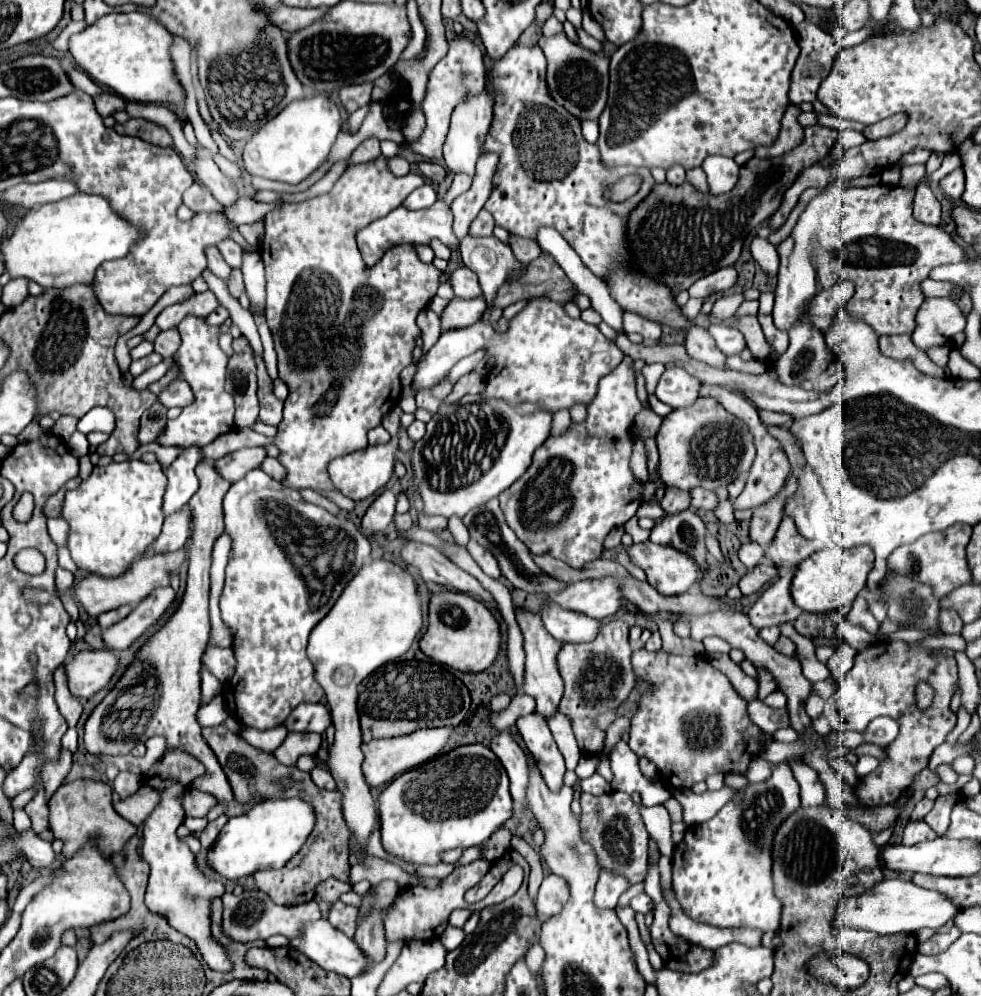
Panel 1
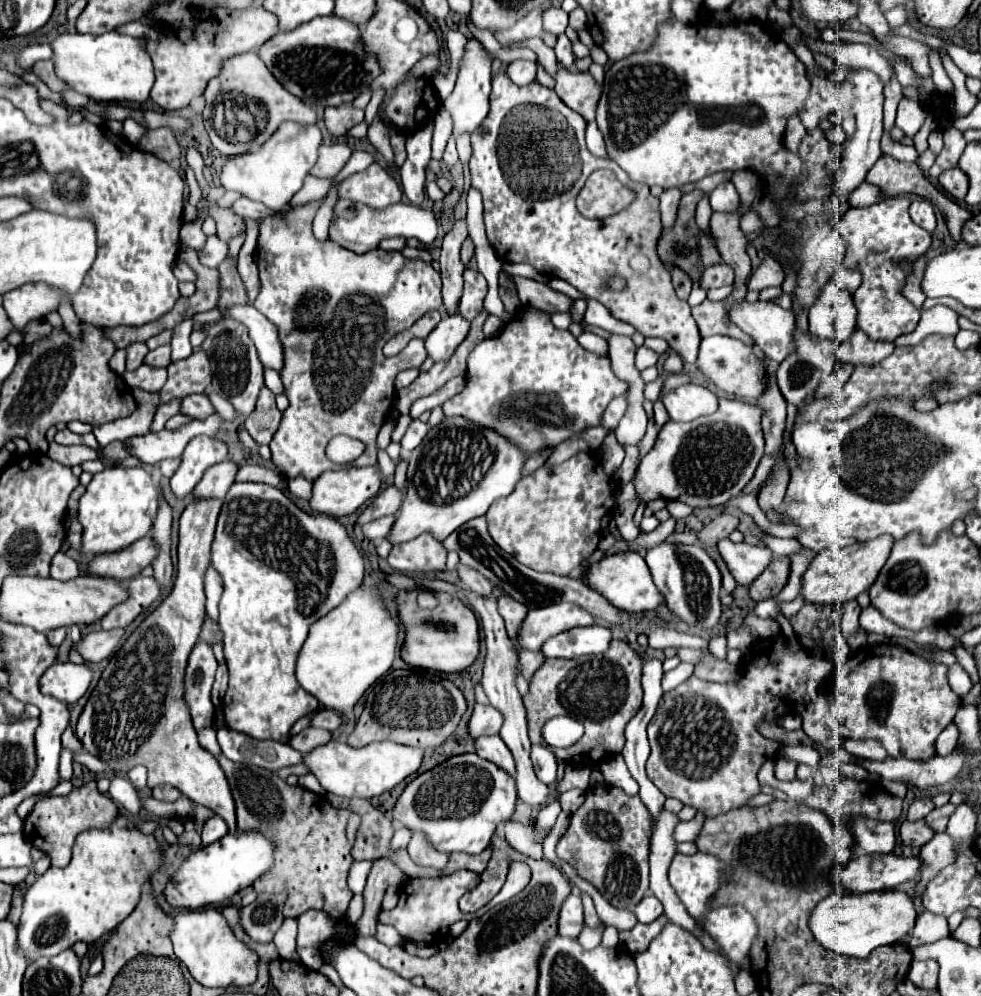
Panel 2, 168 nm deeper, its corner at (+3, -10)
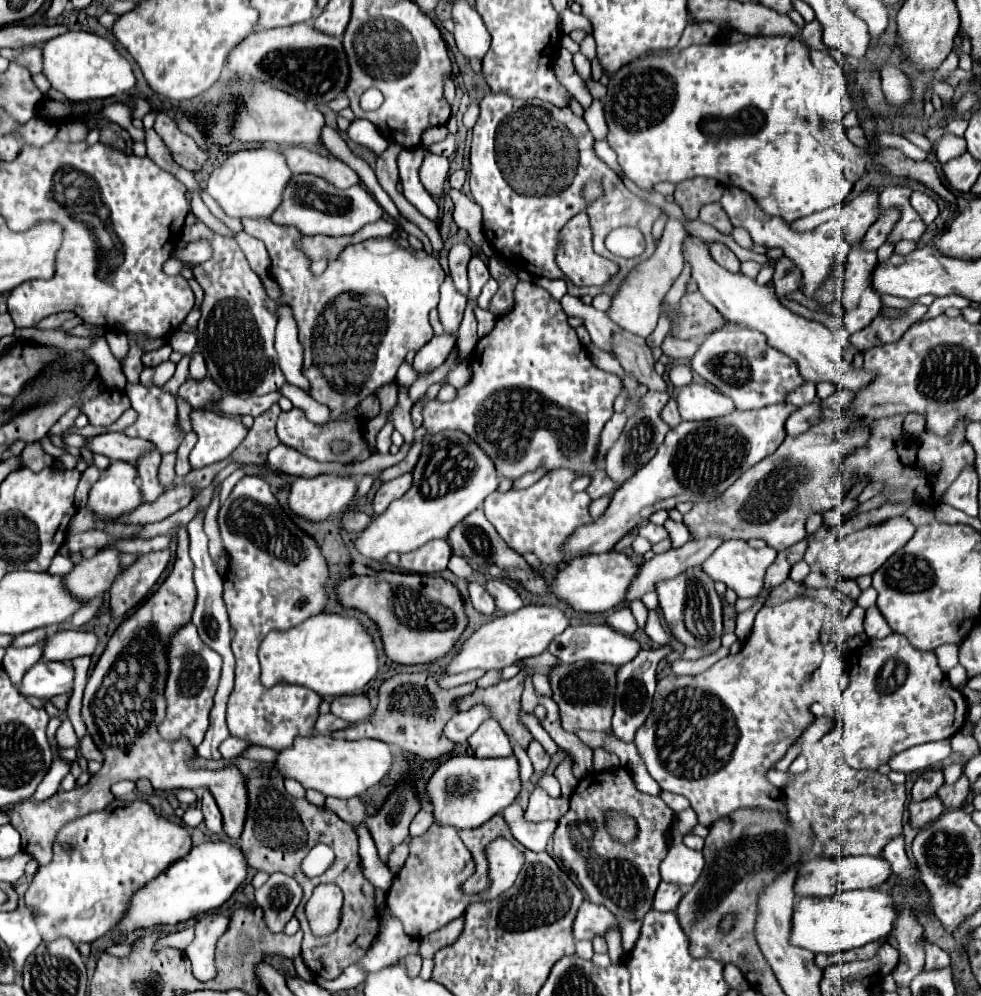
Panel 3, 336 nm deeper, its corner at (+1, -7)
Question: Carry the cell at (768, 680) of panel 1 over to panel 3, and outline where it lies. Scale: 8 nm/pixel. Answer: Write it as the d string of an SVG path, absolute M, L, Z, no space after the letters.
M819 570L811 571L804 581L806 588L820 588L826 583L826 576L823 575Z

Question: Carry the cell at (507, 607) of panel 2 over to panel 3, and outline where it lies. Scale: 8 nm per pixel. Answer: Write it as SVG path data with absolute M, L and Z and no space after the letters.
M488 579L484 583L484 587L492 595L492 599L496 601L496 609L500 609L504 613L512 613L512 611L518 611L522 607L522 599L508 583L504 583L500 579Z

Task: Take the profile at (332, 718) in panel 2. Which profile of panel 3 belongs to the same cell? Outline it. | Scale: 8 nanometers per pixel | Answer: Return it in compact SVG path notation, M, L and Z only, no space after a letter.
M344 695L344 697L336 697L332 701L332 713L346 721L358 723L358 721L370 717L372 705L366 695Z

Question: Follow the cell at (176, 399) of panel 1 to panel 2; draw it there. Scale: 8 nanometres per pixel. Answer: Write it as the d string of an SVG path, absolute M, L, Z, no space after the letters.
M190 394L180 404L180 414L190 418L204 420L204 416L210 416L212 412L214 412L214 406L210 404L206 394Z

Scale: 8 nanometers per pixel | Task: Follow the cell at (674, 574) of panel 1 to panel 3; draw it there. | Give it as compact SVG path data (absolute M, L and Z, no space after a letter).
M610 551L600 555L584 555L572 559L558 571L558 575L552 581L552 593L556 593L556 597L560 597L562 603L566 603L570 609L578 613L602 613L624 601L628 585L632 583L636 573L636 563L624 553Z

